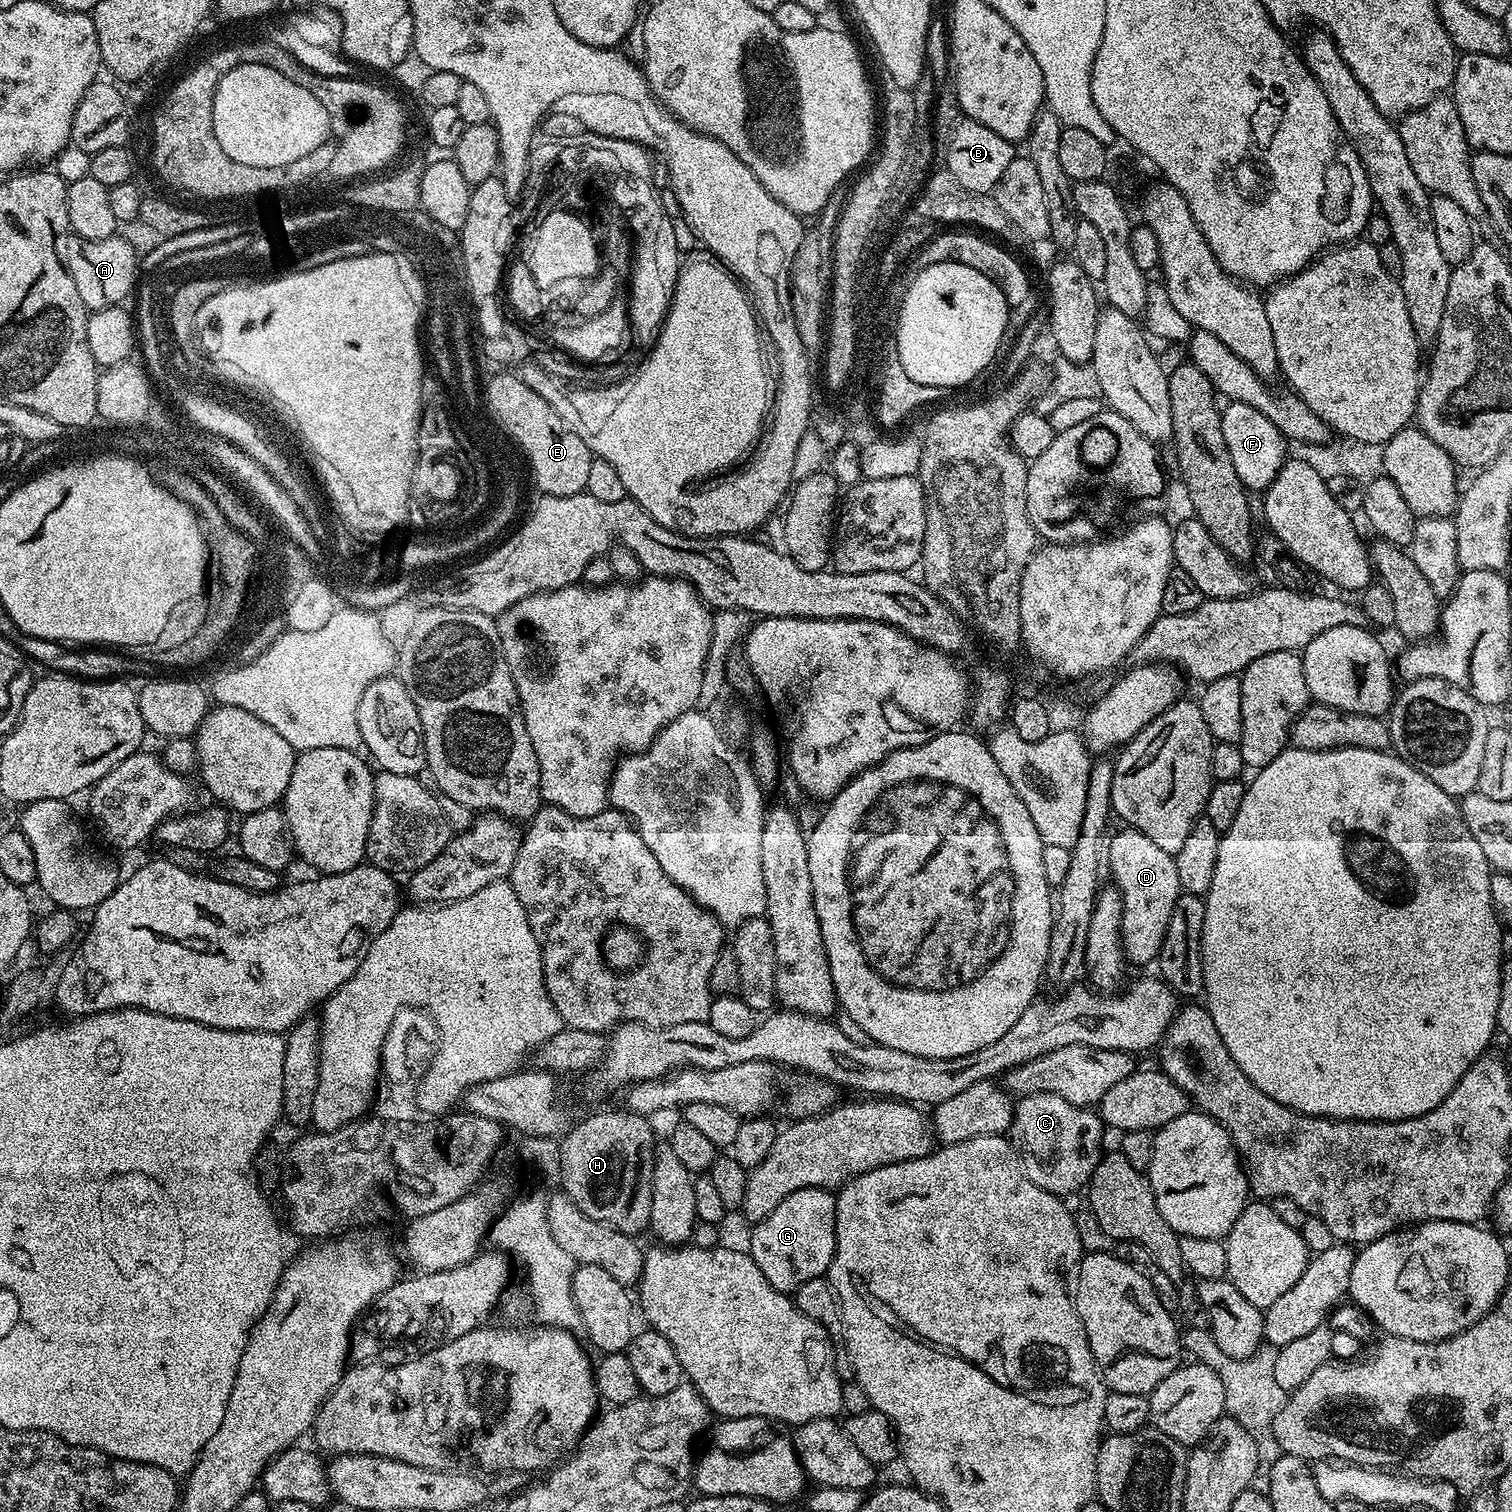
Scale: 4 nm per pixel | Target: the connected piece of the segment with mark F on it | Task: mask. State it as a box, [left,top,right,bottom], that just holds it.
[1220,403,1285,494]

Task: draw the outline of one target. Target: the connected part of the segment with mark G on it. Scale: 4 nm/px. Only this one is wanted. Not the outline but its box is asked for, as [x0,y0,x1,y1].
[749,1188,836,1293]

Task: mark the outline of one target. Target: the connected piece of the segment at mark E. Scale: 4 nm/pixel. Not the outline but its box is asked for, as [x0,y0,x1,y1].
[486,370,592,496]

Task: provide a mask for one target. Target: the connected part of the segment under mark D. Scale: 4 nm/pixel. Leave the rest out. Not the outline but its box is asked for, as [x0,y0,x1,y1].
[1106,826,1182,965]

